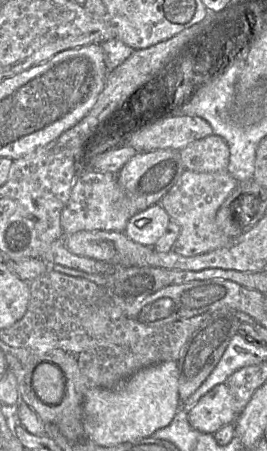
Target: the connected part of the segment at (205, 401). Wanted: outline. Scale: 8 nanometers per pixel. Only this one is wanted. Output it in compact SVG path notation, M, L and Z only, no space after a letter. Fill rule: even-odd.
M225 383L215 386L188 412L190 425L203 433L214 434L239 416L234 398Z

